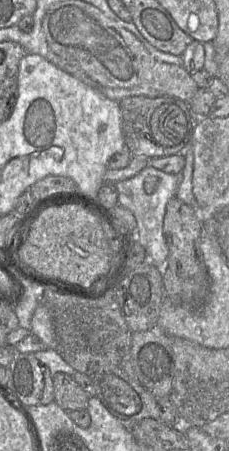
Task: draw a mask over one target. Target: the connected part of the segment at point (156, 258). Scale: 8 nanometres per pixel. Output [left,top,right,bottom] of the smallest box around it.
[115,165,180,275]

